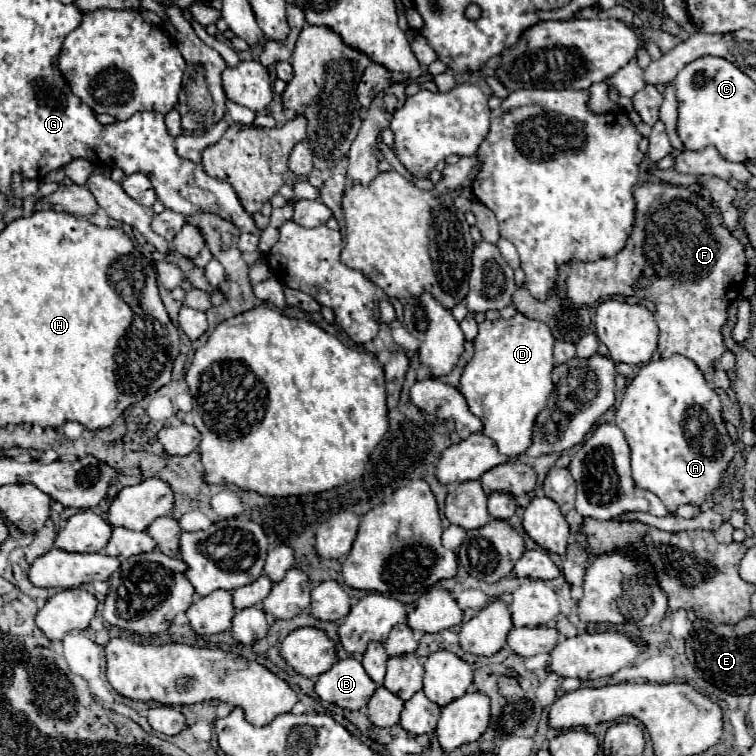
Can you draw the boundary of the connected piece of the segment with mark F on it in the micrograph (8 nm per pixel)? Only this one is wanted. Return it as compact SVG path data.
M646 182L636 186L636 222L628 238L626 248L622 248L614 258L600 258L596 262L572 262L568 284L568 298L576 304L596 304L610 296L638 296L654 302L656 306L656 324L660 328L658 354L668 358L672 354L682 354L690 358L700 372L712 374L712 366L726 352L722 340L722 326L728 322L726 308L734 302L744 286L748 266L744 256L744 246L736 240L730 230L722 224L720 214L700 210L696 204L686 200L686 188L664 184L664 182Z

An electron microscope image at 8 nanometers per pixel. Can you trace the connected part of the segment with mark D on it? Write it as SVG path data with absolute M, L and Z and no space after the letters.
M524 314L510 320L484 320L474 338L474 356L460 376L460 392L474 416L484 424L482 434L492 438L508 458L518 458L532 444L536 416L546 408L552 384L554 336L550 328Z

